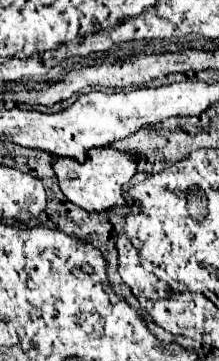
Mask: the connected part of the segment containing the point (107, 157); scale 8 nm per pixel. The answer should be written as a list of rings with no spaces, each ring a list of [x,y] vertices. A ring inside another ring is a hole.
[[[100,147],[100,149],[92,149],[92,153],[88,153],[84,163],[76,163],[72,159],[64,159],[58,157],[52,163],[52,169],[58,177],[58,185],[62,189],[62,193],[66,195],[66,199],[90,213],[100,213],[106,211],[110,207],[124,207],[126,201],[122,197],[120,187],[132,179],[132,175],[136,173],[136,159],[124,151],[116,151],[110,147]]]

